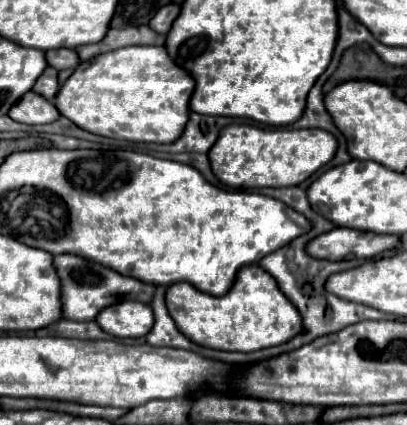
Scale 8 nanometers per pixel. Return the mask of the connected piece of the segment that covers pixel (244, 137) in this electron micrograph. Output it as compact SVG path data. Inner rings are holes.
M251 123L229 125L219 135L219 143L211 147L211 169L225 185L233 189L259 189L259 187L293 187L307 181L317 169L327 165L337 151L337 139L323 129L269 129Z

